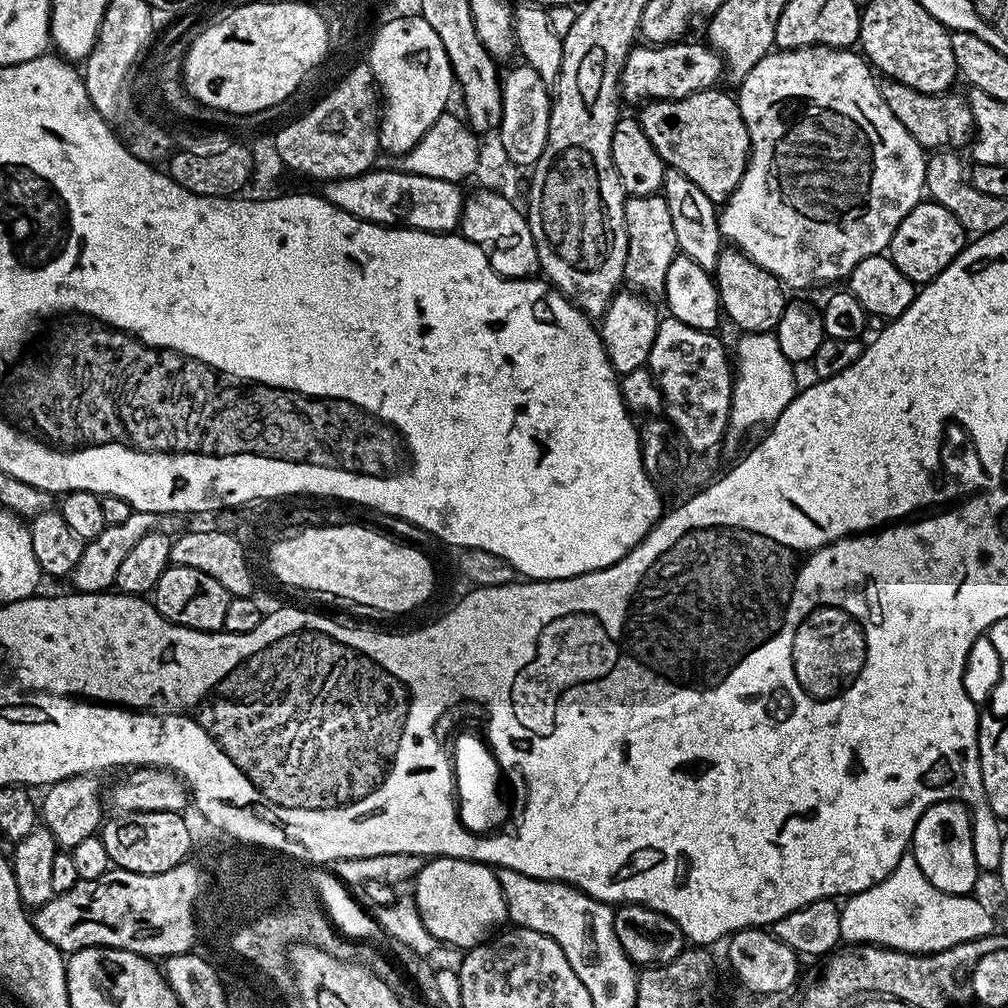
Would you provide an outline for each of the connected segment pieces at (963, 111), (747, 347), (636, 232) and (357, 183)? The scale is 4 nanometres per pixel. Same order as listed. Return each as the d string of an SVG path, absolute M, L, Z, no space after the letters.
M885 79L880 84L880 93L886 106L890 106L894 118L898 118L898 122L902 122L902 126L906 126L909 134L925 150L960 150L964 143L965 147L973 139L972 111L963 95L941 94L935 96L914 90L897 80L889 79Z
M769 332L743 333L734 348L736 371L733 379L731 412L728 415L728 428L724 432L718 452L721 452L726 463L735 463L741 453L740 444L743 432L752 430L762 424L771 425L782 410L789 405L798 391L798 383L794 376L795 367L787 360L777 338Z
M663 194L628 196L624 202L624 221L628 239L624 280L627 283L632 283L629 285L635 291L649 298L663 297L666 286L666 270L670 270L670 262L674 262L674 258L678 255L666 198Z
M392 168L369 170L357 176L347 176L341 180L330 180L323 185L324 199L336 208L341 208L346 214L358 217L371 224L386 224L397 228L413 228L423 232L448 234L459 225L460 211L464 209L465 193L460 193L461 185L439 178L422 177L416 173L408 173Z

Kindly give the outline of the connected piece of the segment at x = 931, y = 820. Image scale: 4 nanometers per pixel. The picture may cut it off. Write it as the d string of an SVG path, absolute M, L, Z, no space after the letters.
M943 800L929 806L914 826L910 854L918 862L918 870L922 870L938 890L955 896L967 896L977 891L976 879L982 876L982 869L976 862L976 842L967 804Z

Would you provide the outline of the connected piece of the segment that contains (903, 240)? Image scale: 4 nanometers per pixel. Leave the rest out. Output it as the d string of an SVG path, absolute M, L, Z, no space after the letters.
M928 198L916 204L906 218L894 230L892 241L888 243L887 255L891 257L894 266L898 268L916 286L923 286L931 282L954 258L963 250L966 243L966 233L962 222L946 210L946 206L937 204Z

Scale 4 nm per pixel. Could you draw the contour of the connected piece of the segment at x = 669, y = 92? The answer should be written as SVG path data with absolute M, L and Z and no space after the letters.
M661 42L657 45L640 43L628 53L628 60L620 72L621 97L636 104L635 106L654 100L681 100L699 92L711 92L725 75L723 57L707 43Z

